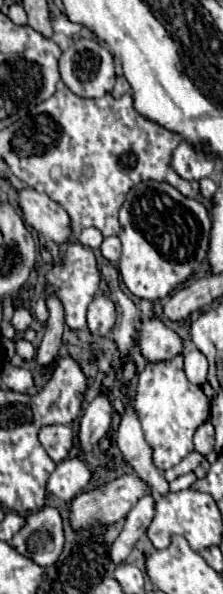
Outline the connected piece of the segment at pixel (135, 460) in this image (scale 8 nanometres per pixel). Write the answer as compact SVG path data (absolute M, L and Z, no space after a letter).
M134 407L126 409L122 423L118 427L118 447L134 467L134 471L152 487L154 495L168 493L168 481L162 473L152 465L152 451L144 441L144 433L140 429L140 421L136 419Z

